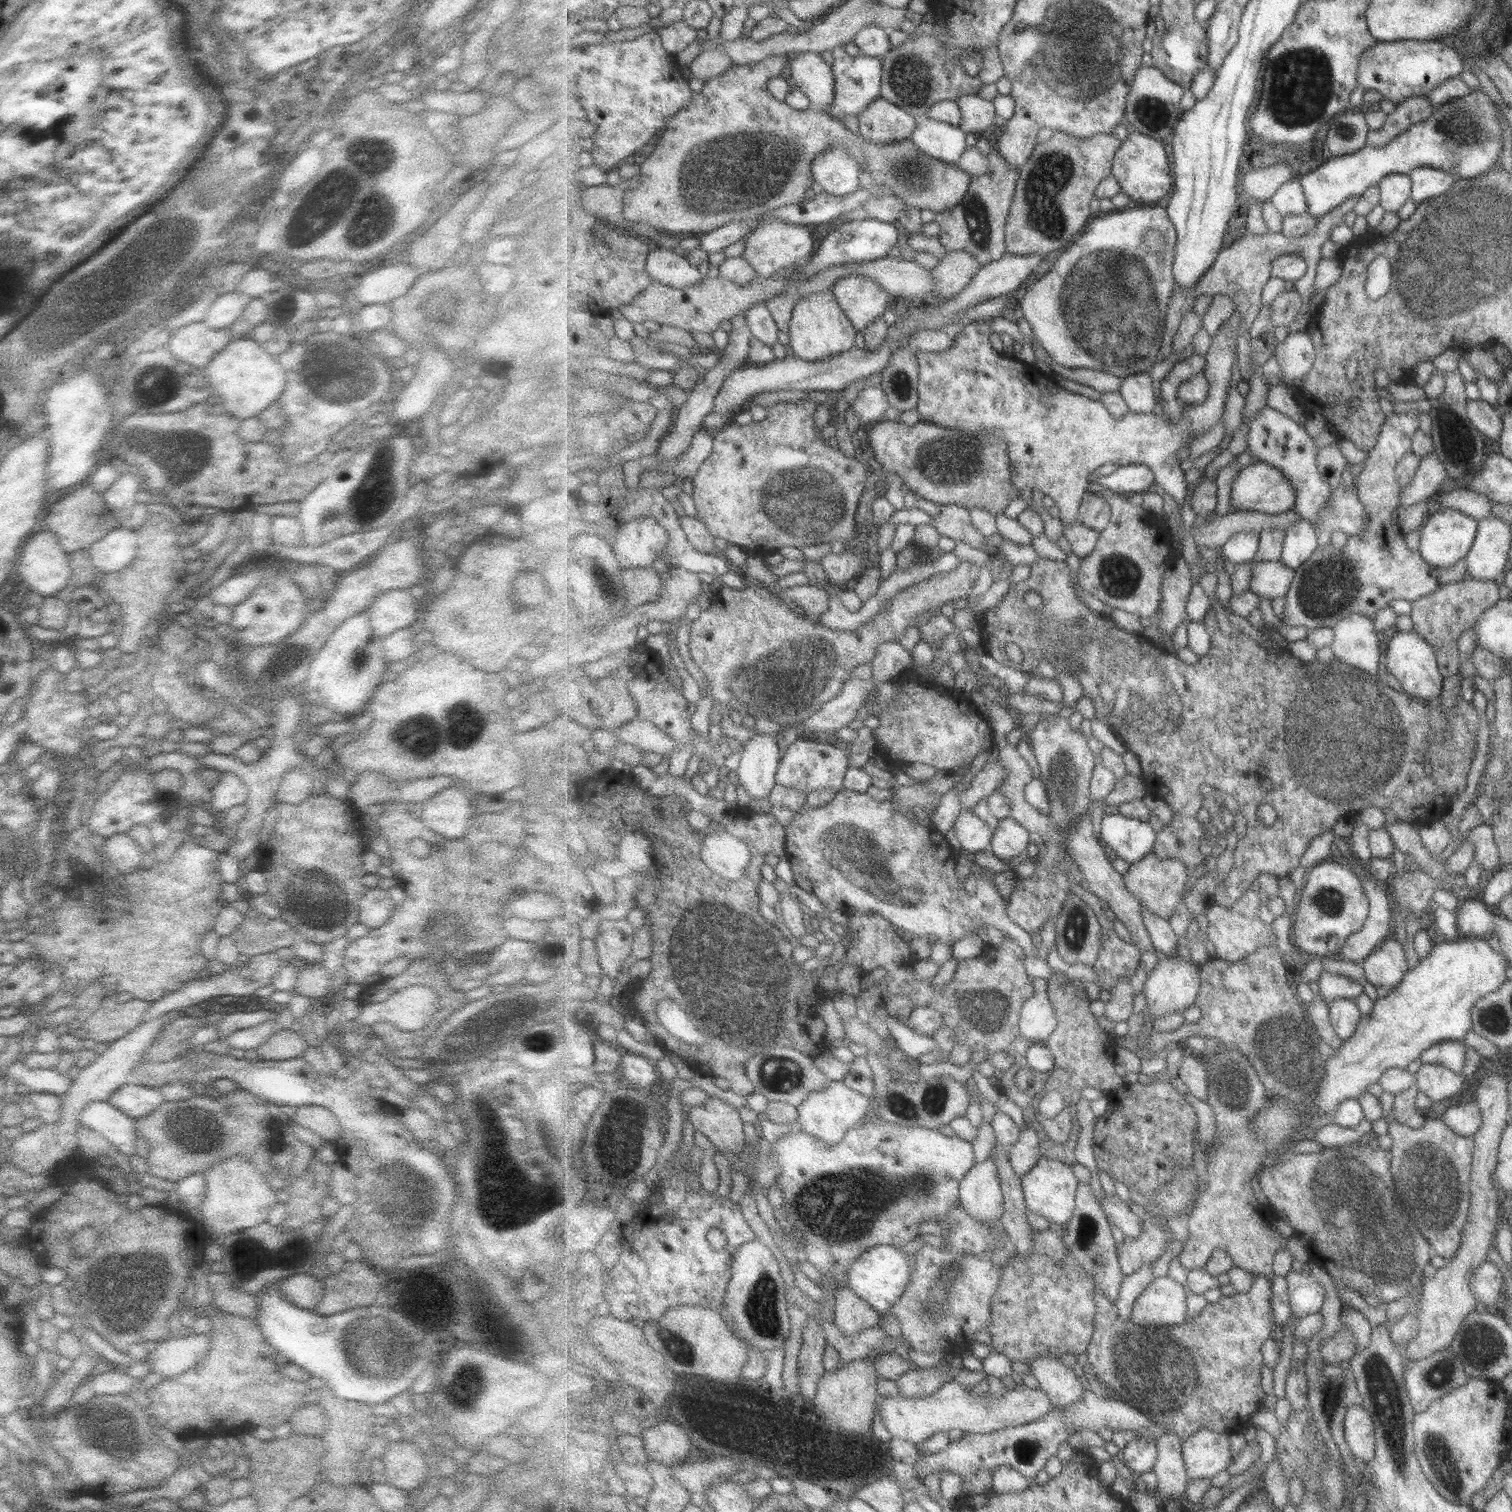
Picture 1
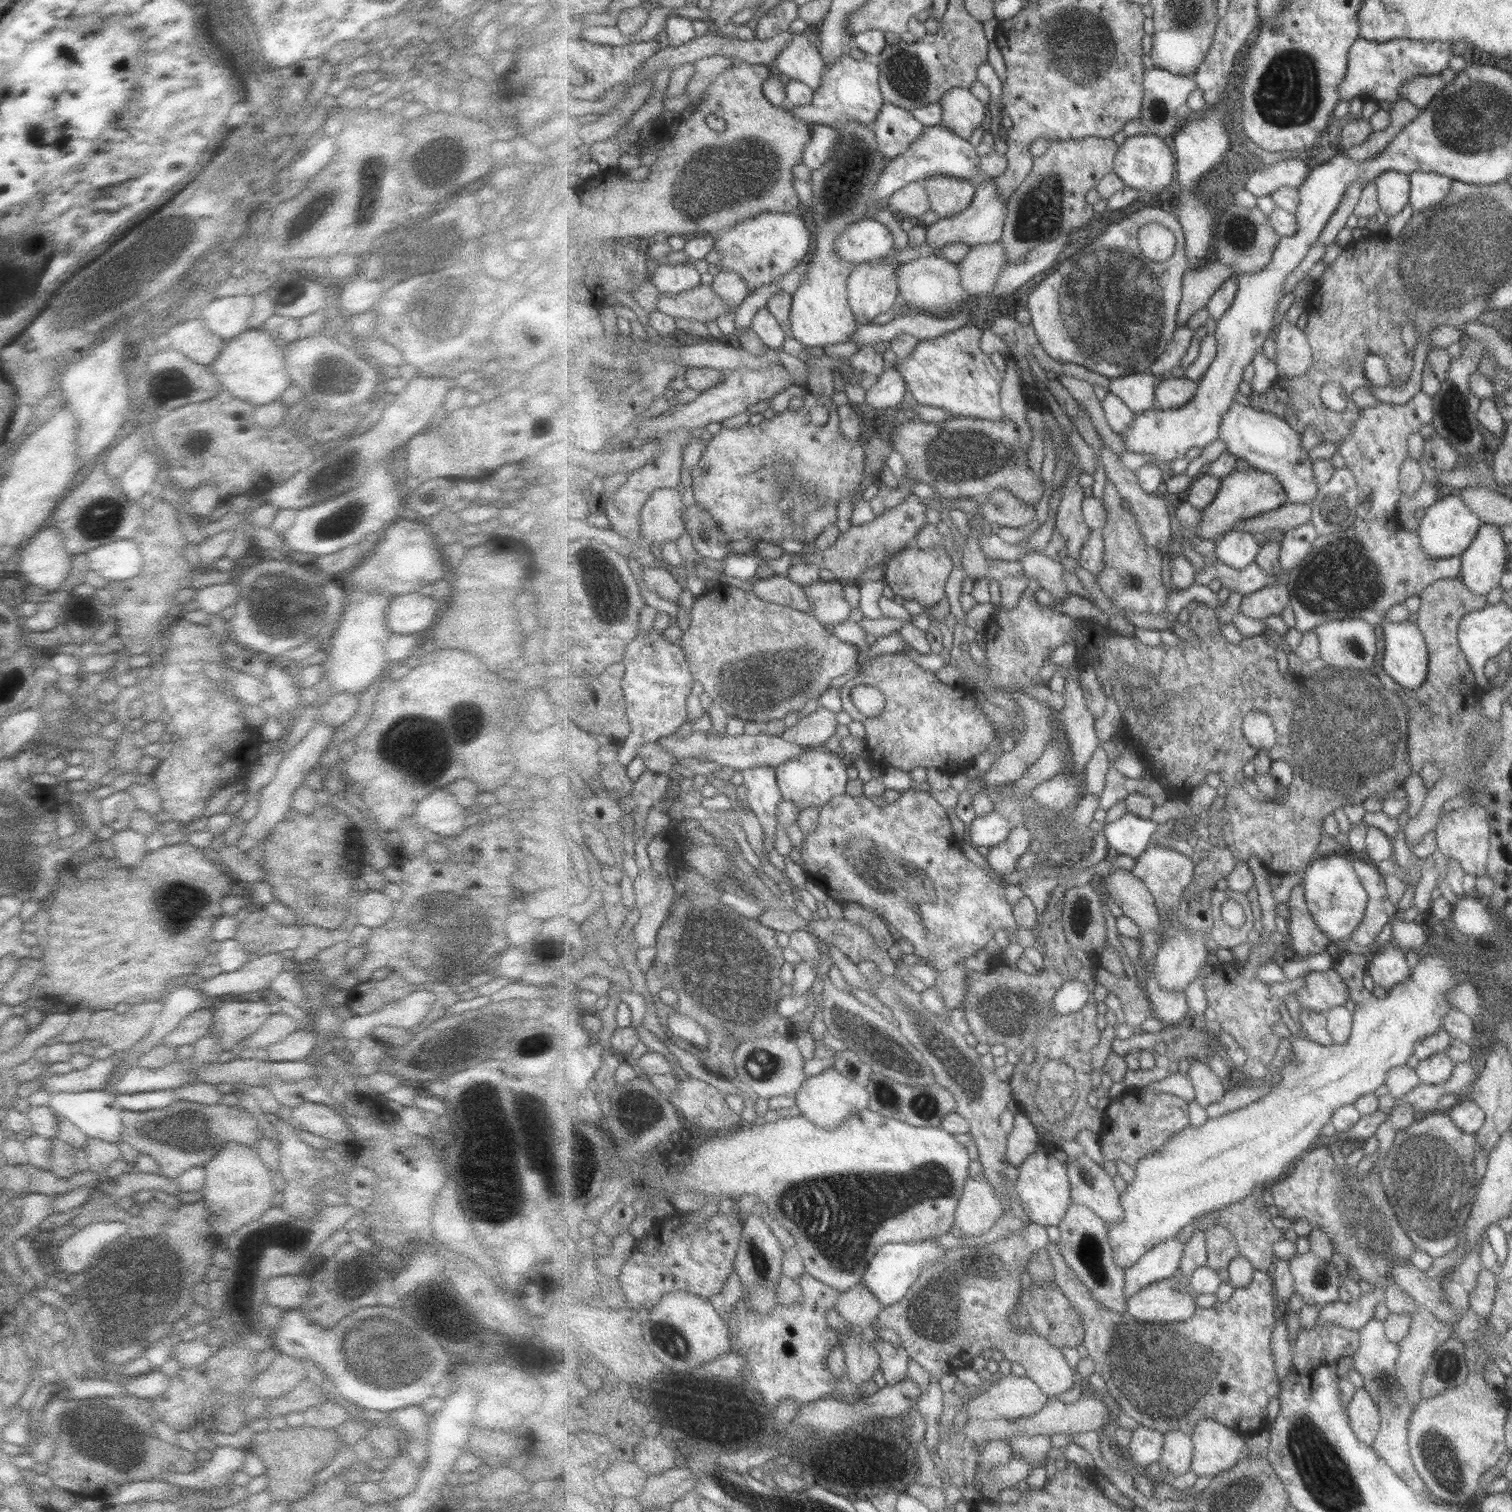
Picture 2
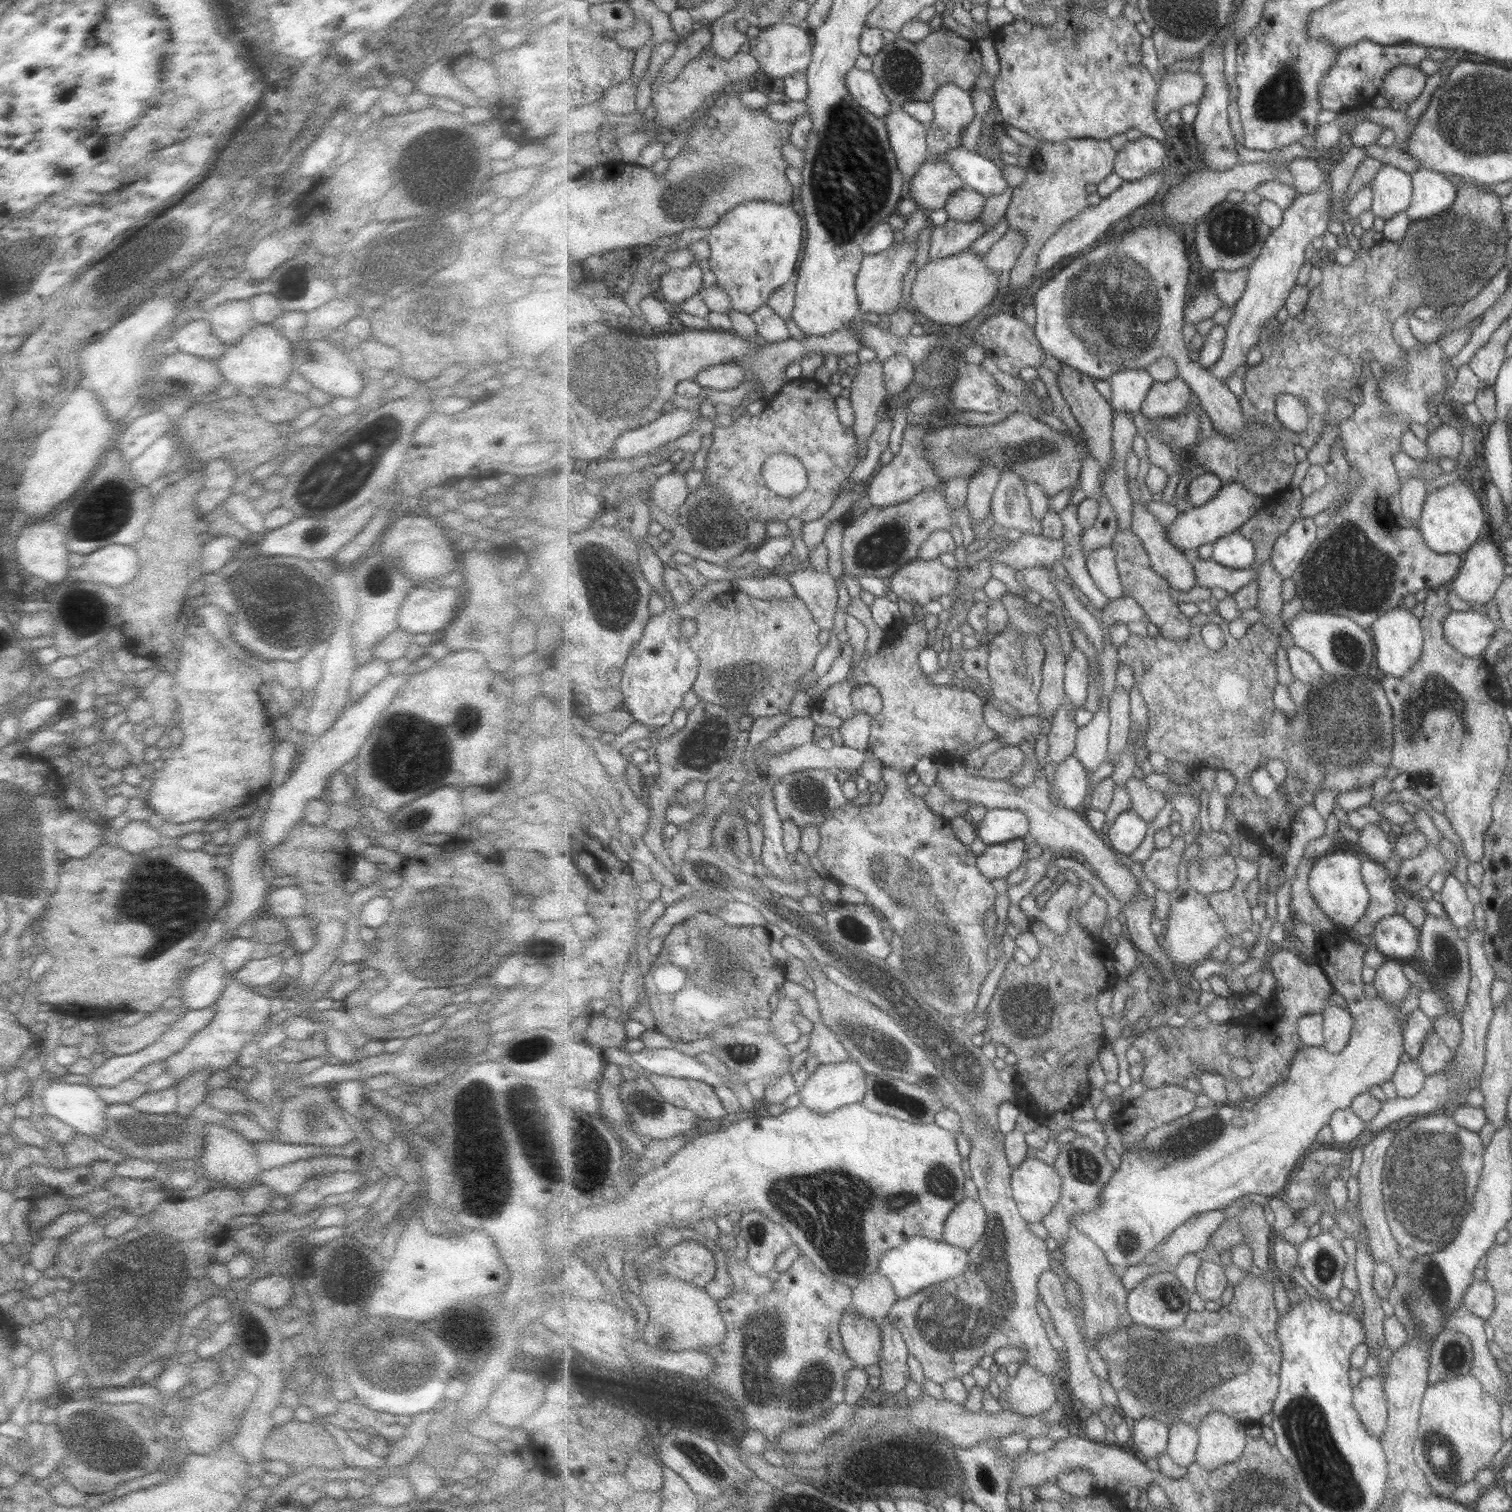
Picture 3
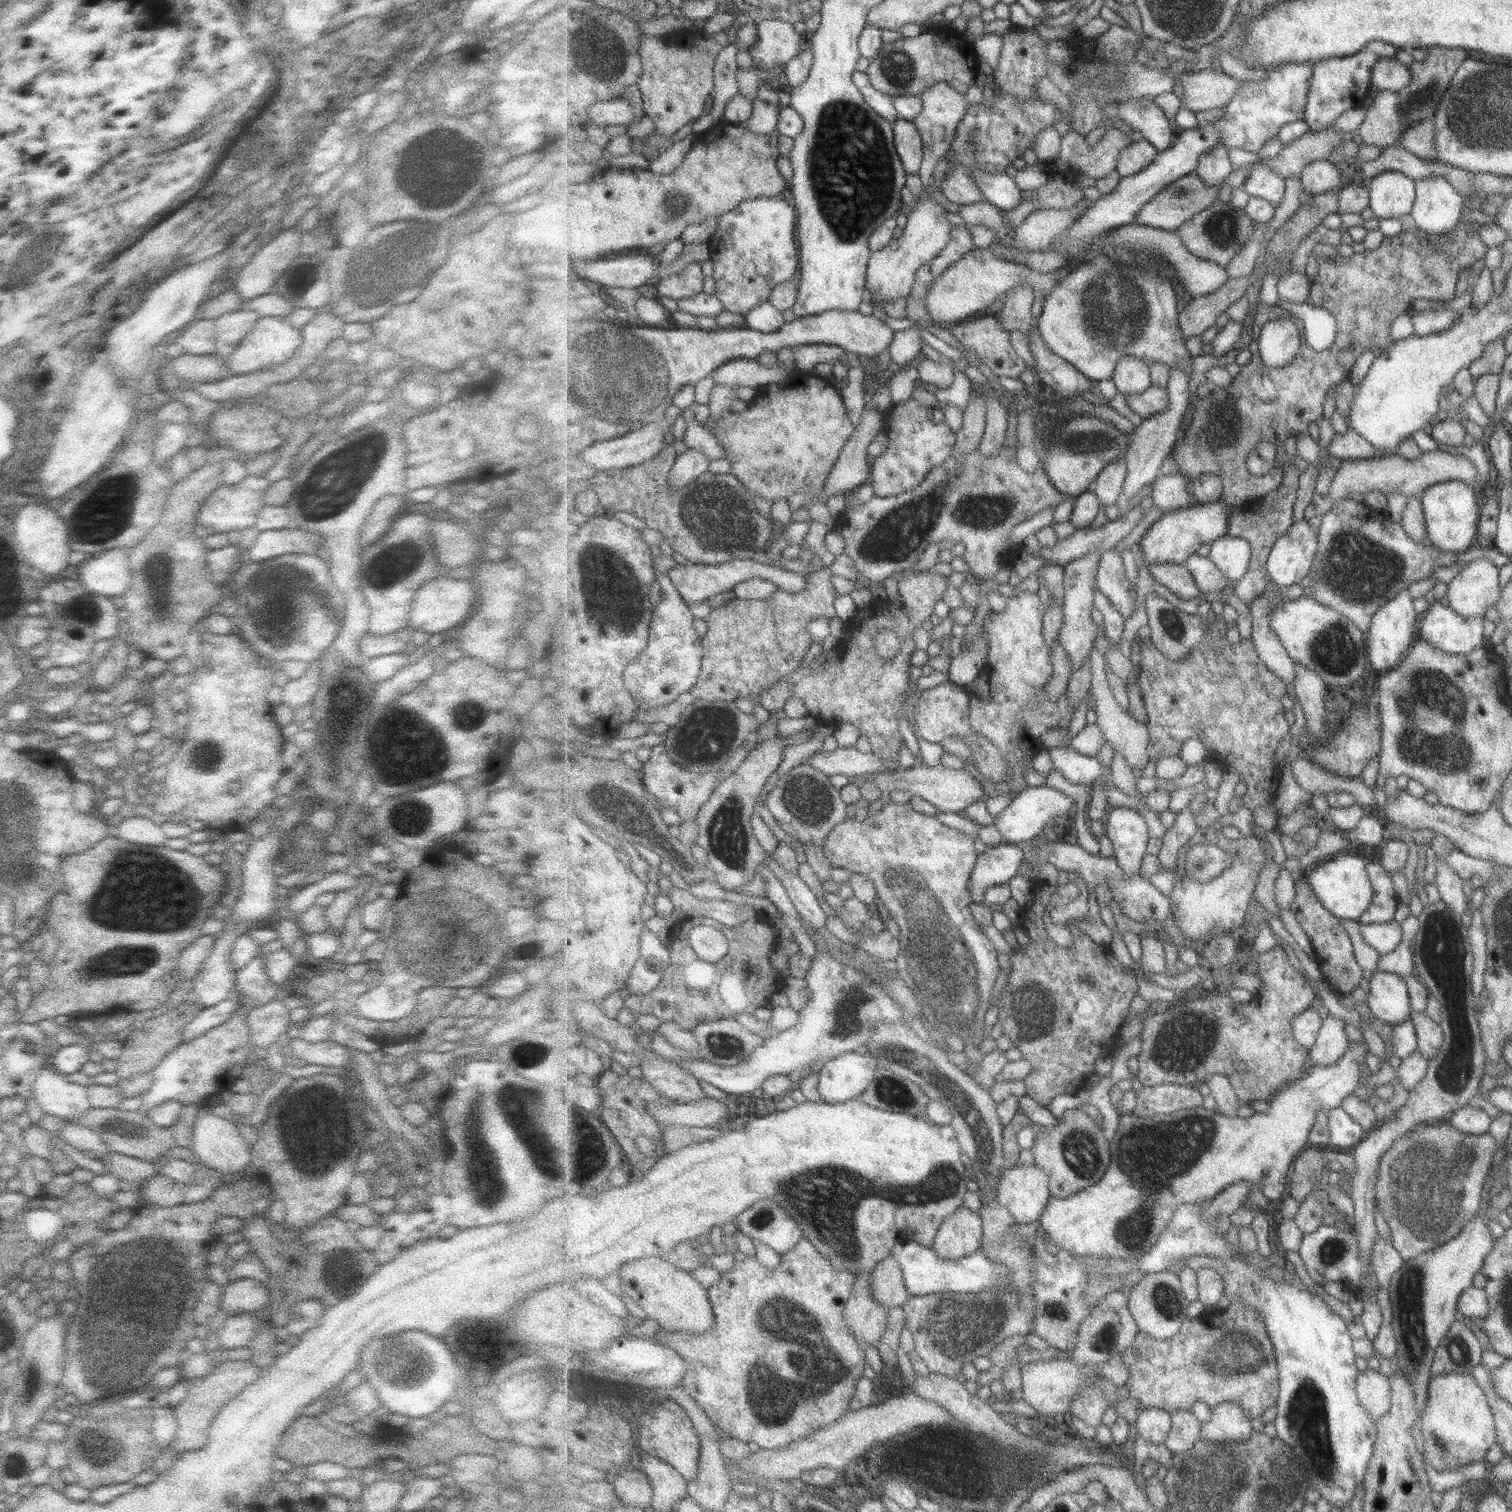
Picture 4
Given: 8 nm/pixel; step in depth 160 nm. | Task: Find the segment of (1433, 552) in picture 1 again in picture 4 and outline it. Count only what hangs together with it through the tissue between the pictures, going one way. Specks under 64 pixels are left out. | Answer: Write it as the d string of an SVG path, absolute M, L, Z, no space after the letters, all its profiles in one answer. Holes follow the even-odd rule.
M1460 480L1445 481L1422 494L1427 532L1430 542L1441 551L1462 554L1469 549L1477 532L1477 506L1471 486Z

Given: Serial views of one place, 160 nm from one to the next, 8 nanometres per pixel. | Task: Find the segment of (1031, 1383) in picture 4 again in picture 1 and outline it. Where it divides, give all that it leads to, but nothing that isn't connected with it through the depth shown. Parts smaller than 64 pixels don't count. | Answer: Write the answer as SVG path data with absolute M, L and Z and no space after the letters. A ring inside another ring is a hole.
M946 1381L938 1390L926 1397L909 1398L903 1395L879 1398L880 1416L892 1438L921 1445L938 1432L958 1428L963 1433L991 1433L1006 1426L1019 1426L1043 1418L1055 1407L1049 1395L1041 1388L1031 1389L1025 1385L1015 1385L1002 1396L974 1394L969 1388L956 1381Z

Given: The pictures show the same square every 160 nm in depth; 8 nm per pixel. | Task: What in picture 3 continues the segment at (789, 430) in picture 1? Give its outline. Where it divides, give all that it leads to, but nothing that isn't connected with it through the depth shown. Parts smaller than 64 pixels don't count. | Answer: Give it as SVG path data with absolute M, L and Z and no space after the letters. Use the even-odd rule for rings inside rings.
M800 377L786 383L780 393L756 415L741 415L730 427L717 426L711 433L712 445L708 449L707 464L702 470L702 484L708 484L722 492L727 500L738 509L739 516L747 523L757 520L767 525L772 520L786 522L789 518L797 518L805 522L823 518L835 504L842 492L845 482L853 474L857 466L858 440L851 428L842 423L838 415L837 398L827 392L826 385L813 378ZM789 453L798 458L808 470L808 487L803 493L791 498L781 498L767 488L762 468L770 456Z

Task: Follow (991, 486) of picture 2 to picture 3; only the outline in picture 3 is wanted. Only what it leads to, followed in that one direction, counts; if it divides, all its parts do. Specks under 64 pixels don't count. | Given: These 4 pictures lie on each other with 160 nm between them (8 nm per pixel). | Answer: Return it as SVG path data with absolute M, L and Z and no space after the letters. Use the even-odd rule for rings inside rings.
M1023 411L1013 413L1009 418L993 425L963 425L961 422L952 422L945 427L939 428L937 431L931 431L926 436L926 456L933 460L934 468L937 468L940 480L947 484L954 478L966 478L969 480L975 476L986 464L994 466L999 473L1008 468L1016 472L1024 482L1032 480L1037 483L1047 498L1059 494L1063 489L1075 487L1081 478L1082 460L1090 454L1088 448L1088 440L1084 430L1080 434L1074 434L1073 429L1067 427L1066 433L1063 435L1051 426L1039 421L1033 412Z

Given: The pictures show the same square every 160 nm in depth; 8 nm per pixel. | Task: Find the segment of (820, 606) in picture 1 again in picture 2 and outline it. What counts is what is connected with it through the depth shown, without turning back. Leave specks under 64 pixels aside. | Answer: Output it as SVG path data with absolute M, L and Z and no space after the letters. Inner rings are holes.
M766 574L757 577L752 585L755 596L761 597L762 600L811 613L811 600L807 598L805 590L795 585L788 575Z

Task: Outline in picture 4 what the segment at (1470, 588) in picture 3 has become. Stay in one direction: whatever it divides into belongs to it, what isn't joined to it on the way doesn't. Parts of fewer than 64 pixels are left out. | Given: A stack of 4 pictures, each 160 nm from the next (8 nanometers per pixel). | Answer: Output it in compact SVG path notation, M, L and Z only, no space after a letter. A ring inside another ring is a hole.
M1484 557L1467 563L1448 584L1449 607L1459 616L1477 618L1499 600L1497 568Z

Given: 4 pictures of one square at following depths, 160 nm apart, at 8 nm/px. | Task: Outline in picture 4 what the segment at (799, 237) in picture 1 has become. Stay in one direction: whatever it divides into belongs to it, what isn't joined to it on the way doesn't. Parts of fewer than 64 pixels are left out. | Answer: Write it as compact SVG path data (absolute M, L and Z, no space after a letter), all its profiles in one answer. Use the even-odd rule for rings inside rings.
M782 196L759 197L743 201L737 209L722 214L710 240L715 294L724 308L746 315L766 303L778 284L796 280L800 268L797 248L797 213Z

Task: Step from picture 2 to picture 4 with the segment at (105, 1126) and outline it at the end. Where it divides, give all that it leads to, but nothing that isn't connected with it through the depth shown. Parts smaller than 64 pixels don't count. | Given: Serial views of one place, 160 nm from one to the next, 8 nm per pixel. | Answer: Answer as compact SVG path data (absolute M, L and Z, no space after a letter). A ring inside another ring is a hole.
M49 1064L38 1072L32 1083L32 1098L47 1116L73 1121L89 1111L86 1087L69 1082L69 1078Z

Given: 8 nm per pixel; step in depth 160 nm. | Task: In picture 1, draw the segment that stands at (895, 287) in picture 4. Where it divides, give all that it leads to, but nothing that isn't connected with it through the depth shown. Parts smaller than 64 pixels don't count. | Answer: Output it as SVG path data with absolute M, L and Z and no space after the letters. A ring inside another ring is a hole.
M843 276L832 286L832 291L851 324L859 331L881 317L891 300L891 294L869 276Z

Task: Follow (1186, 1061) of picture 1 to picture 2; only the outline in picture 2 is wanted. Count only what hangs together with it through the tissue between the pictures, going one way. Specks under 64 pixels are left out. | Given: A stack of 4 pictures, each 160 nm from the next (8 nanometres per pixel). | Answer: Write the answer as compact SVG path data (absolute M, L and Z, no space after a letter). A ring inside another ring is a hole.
M1194 1061L1187 1076L1196 1090L1196 1102L1204 1110L1225 1097L1227 1085L1216 1076L1214 1065Z

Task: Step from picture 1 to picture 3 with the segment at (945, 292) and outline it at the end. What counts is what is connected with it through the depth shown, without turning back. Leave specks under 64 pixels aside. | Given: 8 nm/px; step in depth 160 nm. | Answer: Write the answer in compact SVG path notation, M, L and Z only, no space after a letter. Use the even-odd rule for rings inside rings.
M1009 230L999 242L993 244L993 248L987 252L987 265L990 270L997 273L1000 288L1005 289L1010 284L1012 268L1018 263L1019 256L1023 254L1027 239L1018 230Z

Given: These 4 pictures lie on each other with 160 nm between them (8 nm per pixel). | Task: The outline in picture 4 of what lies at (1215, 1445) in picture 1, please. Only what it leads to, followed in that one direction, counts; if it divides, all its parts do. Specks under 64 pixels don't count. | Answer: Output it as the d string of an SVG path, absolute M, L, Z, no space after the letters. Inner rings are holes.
M1225 1402L1212 1409L1211 1418L1202 1423L1202 1432L1202 1440L1228 1445L1247 1442L1253 1434L1253 1426L1241 1404Z

